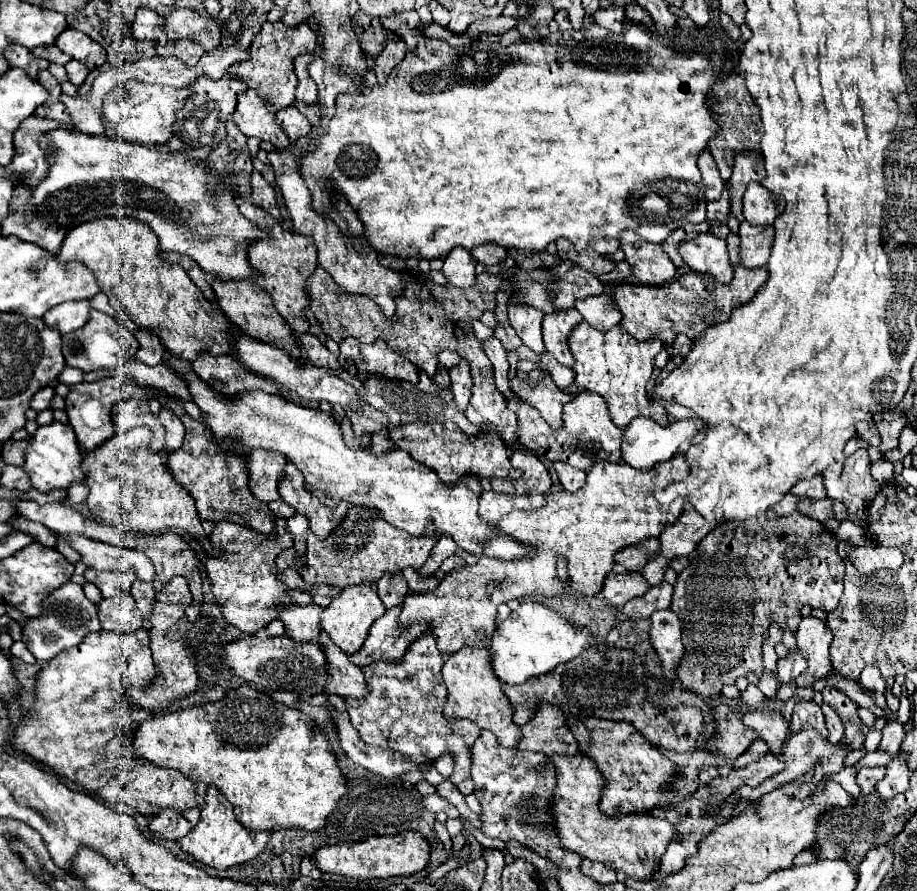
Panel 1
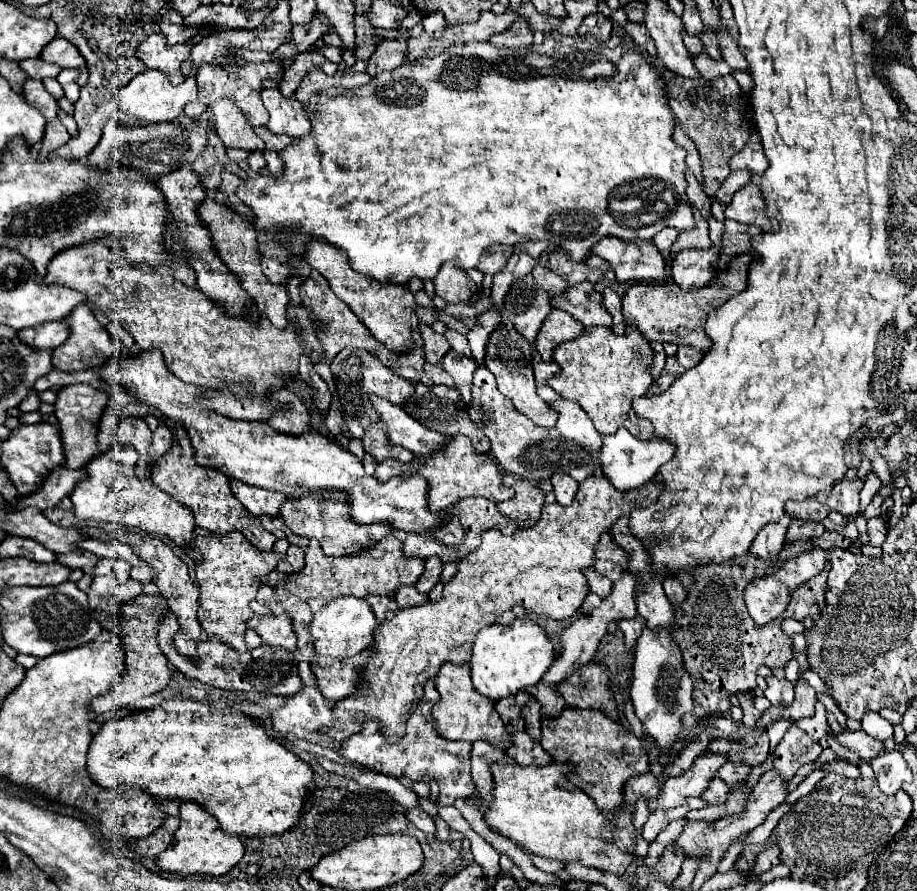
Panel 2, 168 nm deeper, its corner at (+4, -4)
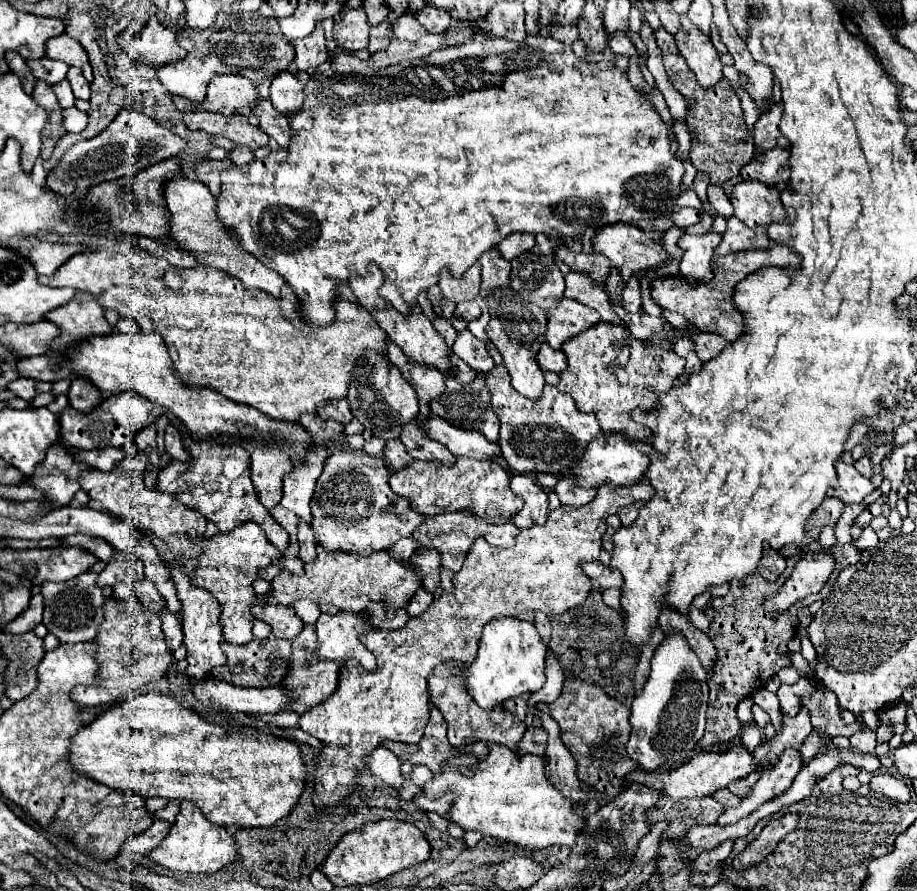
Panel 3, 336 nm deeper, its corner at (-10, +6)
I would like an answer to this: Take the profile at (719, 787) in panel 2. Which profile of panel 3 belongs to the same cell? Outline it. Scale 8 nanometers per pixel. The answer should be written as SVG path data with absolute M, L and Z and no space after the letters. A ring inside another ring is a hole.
M723 789L723 791L715 791L715 795L713 795L713 797L715 797L719 803L727 805L727 807L729 807L729 805L733 807L733 805L739 805L739 803L741 803L741 799L739 799L737 795L733 795L729 789Z

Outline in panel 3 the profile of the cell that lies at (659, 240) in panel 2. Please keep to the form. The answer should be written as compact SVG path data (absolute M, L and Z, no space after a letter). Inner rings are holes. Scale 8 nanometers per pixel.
M683 207L683 209L675 209L671 213L671 219L677 227L687 227L687 225L695 225L699 223L703 217L703 209L693 209L693 207Z

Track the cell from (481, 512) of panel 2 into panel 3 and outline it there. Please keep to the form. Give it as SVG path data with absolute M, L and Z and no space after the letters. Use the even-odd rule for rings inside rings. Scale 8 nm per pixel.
M455 511L455 513L441 513L441 515L435 515L435 517L427 517L411 537L419 543L417 549L435 549L441 555L441 567L455 573L455 571L461 569L469 547L473 545L473 541L477 537L485 537L485 541L489 545L511 547L511 543L515 543L517 533L519 533L519 529L511 521L505 523L505 525L493 525L493 523L475 519L475 515L471 515L467 511Z

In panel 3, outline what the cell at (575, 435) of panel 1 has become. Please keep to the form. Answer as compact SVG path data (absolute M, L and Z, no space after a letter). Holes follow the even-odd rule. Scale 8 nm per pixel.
M495 365L487 371L485 381L491 391L493 411L501 421L499 445L505 461L515 473L563 471L563 467L571 467L571 463L583 455L583 447L601 433L595 415L579 413L571 395L563 395L557 387L545 385L545 393L537 401L531 401L511 387L509 373L503 365Z

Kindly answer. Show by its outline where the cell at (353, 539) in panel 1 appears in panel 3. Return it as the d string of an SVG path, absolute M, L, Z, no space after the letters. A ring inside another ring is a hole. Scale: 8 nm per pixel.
M317 547L317 559L305 563L303 575L293 575L291 571L281 571L271 581L271 595L279 605L293 605L299 599L309 599L313 603L329 603L339 611L363 613L371 601L383 603L385 609L401 609L407 605L407 599L419 589L419 577L407 563L395 561L387 551L379 551L369 557L349 555L349 553L333 553Z

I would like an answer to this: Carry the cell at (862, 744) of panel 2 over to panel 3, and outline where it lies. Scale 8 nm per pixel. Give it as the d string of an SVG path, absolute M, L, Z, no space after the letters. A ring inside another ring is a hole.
M809 675L813 693L801 697L801 707L805 707L811 715L811 725L815 731L821 731L825 737L835 735L853 735L859 729L867 729L863 723L845 725L839 715L839 703L837 697L833 697L833 691L829 691L821 681L817 681L815 675Z

